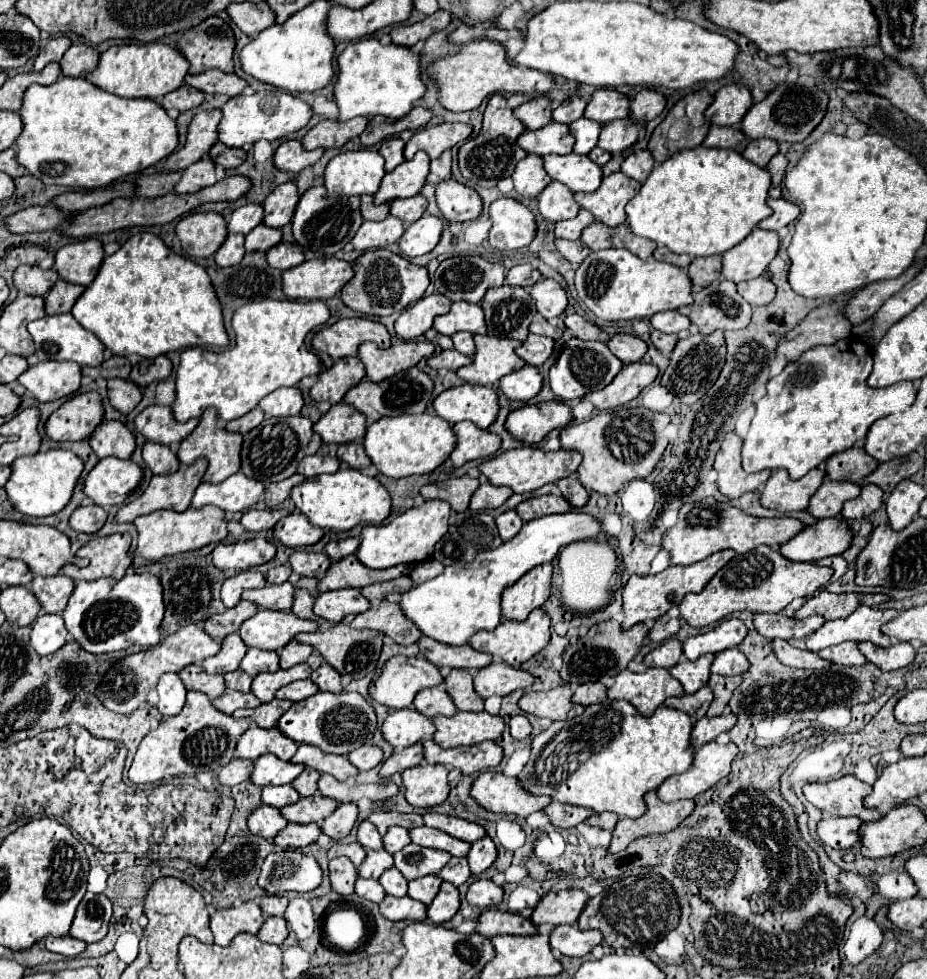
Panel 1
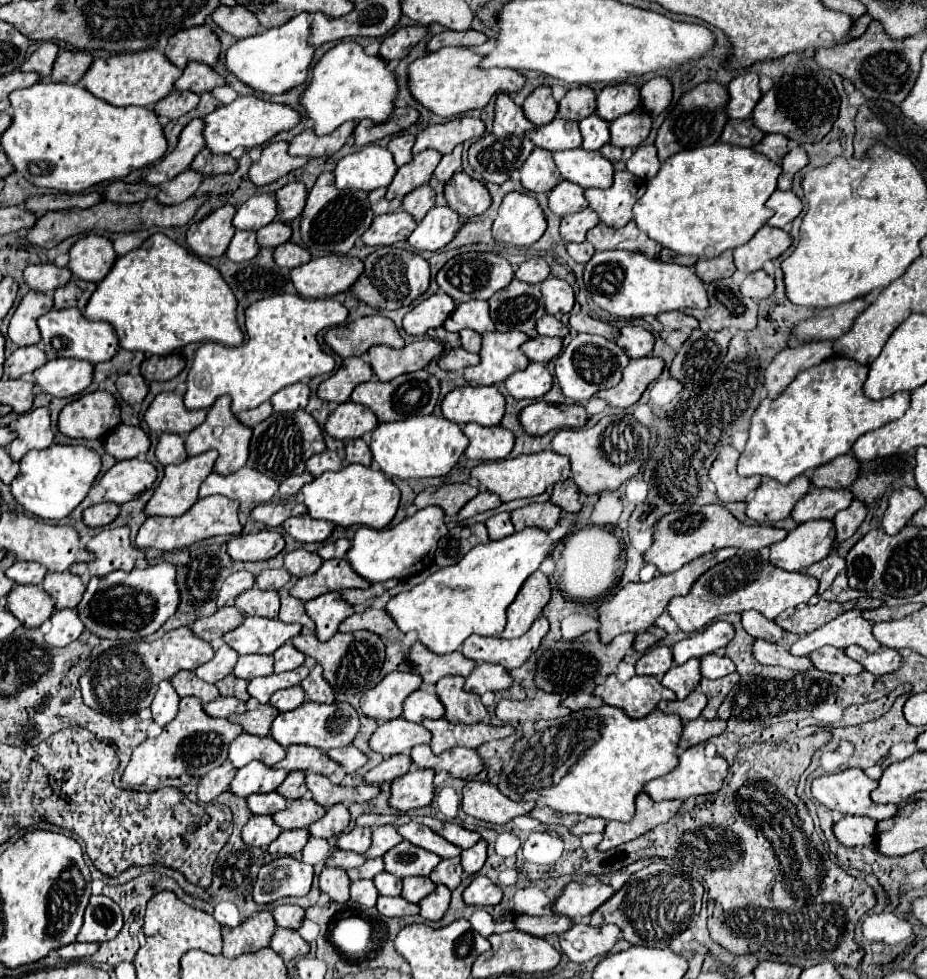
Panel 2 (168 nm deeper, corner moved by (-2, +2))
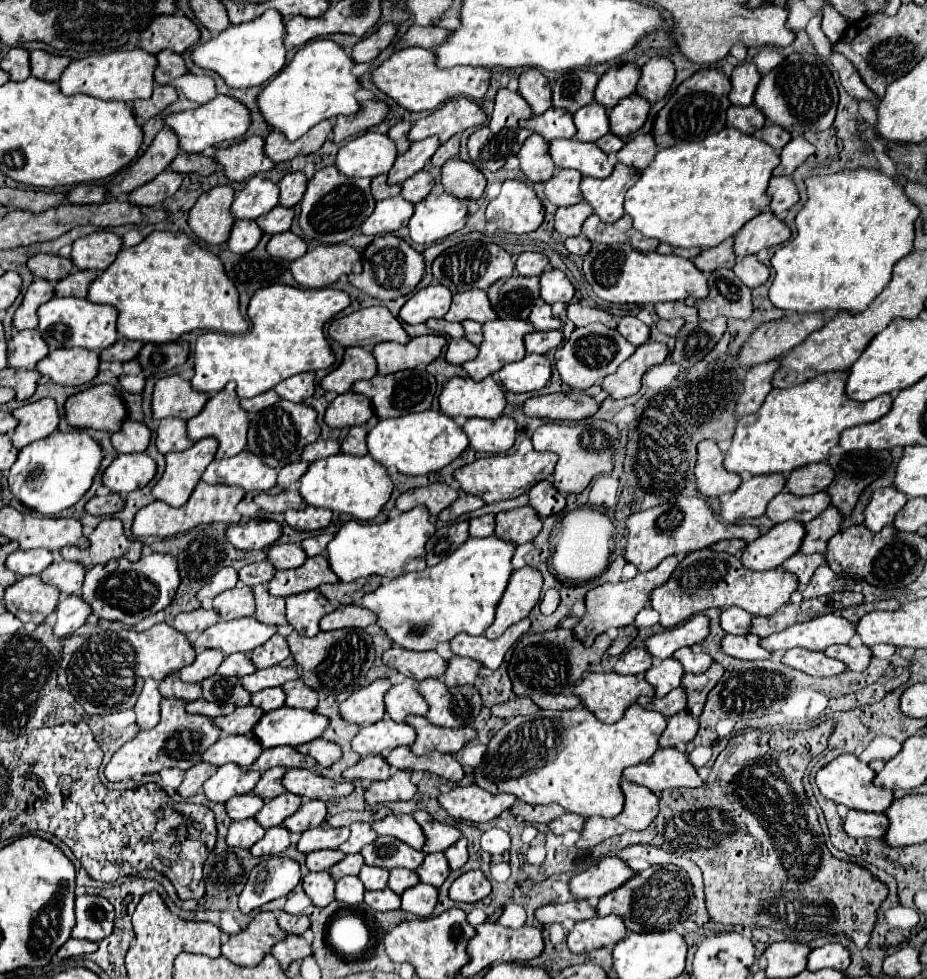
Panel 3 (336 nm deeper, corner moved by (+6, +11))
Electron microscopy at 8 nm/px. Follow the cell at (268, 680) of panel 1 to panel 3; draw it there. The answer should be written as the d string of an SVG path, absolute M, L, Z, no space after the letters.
M271 666L271 668L257 670L257 672L241 678L241 682L243 682L247 692L255 694L255 692L271 688L271 686L281 686L287 680L293 680L293 678L299 678L299 676L301 676L299 666L289 666L289 668L285 668L285 666Z

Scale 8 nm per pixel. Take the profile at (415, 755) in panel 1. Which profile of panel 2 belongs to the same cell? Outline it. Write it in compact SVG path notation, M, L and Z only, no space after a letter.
M393 755L383 759L377 767L365 773L365 783L381 785L381 783L391 783L393 779L405 775L411 769L411 757L409 755Z

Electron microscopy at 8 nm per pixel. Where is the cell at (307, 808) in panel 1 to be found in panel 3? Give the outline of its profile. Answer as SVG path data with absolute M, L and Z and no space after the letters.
M283 792L281 796L265 802L265 806L255 814L255 820L259 820L263 828L273 828L283 824L283 820L293 816L299 808L301 808L301 798L291 792Z

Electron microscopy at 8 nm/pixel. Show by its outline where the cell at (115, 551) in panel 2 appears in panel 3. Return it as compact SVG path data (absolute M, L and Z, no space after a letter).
M107 518L97 524L97 528L89 534L91 546L87 550L67 546L61 550L63 560L71 558L99 558L99 560L77 560L77 564L85 568L93 568L95 564L105 564L113 558L127 558L127 560L139 560L143 542L135 540L131 542L123 534L123 524L117 518Z

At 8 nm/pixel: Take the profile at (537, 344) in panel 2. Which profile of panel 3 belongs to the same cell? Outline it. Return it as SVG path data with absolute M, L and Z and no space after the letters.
M549 330L549 332L531 332L525 336L525 348L527 352L535 354L547 354L551 348L557 348L563 340L561 330Z

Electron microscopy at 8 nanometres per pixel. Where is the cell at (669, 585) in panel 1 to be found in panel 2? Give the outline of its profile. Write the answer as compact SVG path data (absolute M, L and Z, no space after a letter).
M727 547L727 549L719 549L719 551L713 551L713 553L707 553L699 559L693 559L691 563L687 563L685 567L681 567L679 571L675 573L667 573L667 575L659 575L659 577L653 577L651 581L647 583L627 583L623 585L609 601L601 603L597 607L597 613L599 613L599 637L603 643L611 643L617 635L621 633L641 633L645 631L661 613L663 609L667 607L667 601L671 601L675 595L687 595L691 585L695 583L695 579L705 573L709 567L713 567L715 563L721 563L729 557L733 557L737 553L735 547Z

